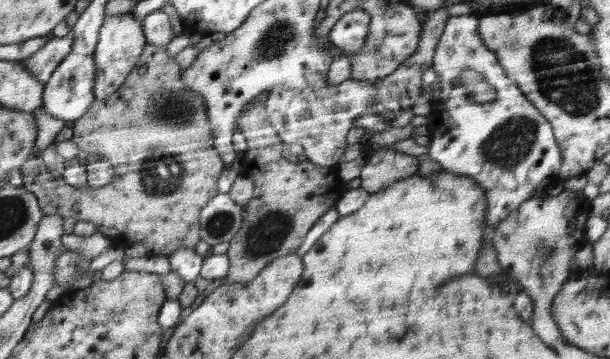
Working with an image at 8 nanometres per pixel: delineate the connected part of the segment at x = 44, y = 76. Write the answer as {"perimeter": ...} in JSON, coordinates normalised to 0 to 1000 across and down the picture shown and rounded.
{"perimeter":[[[108,97],[107,103],[85,100],[84,114],[64,139],[56,156],[44,162],[34,175],[56,203],[69,228],[75,231],[85,217],[98,181],[110,167],[110,156],[123,139],[125,103]]]}

